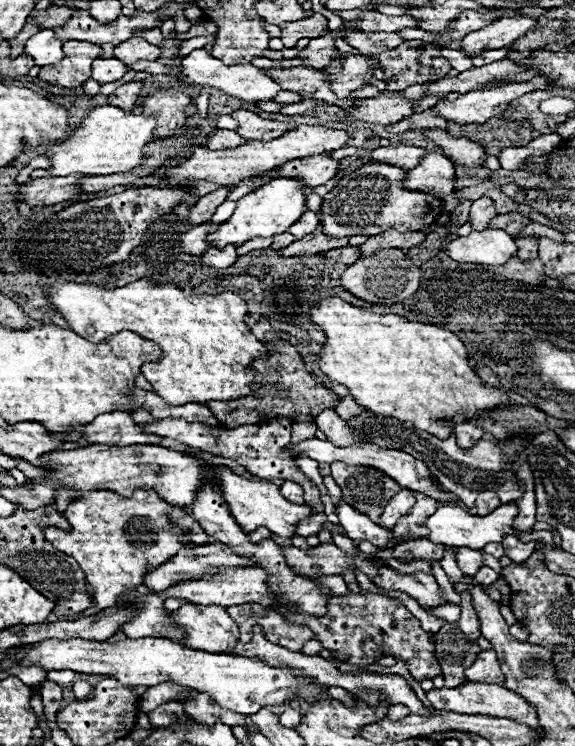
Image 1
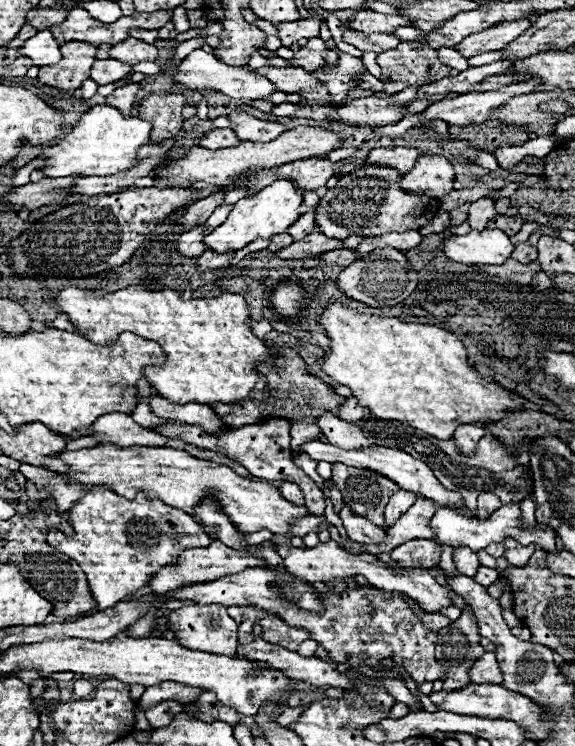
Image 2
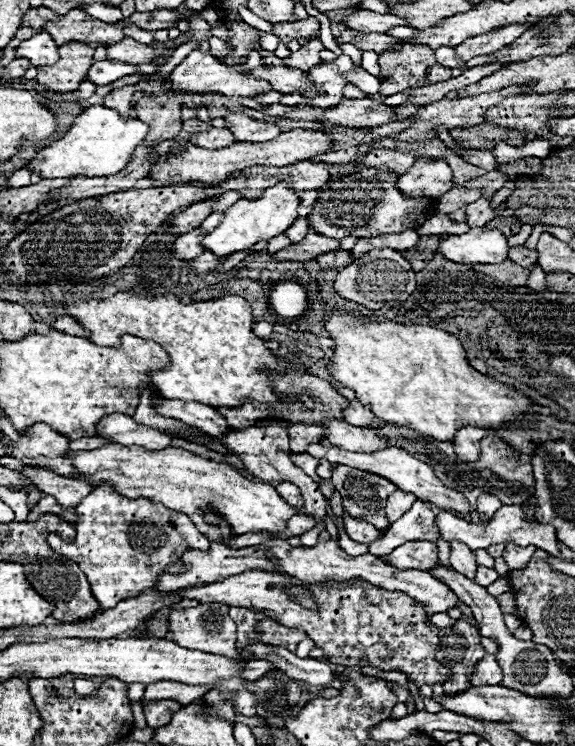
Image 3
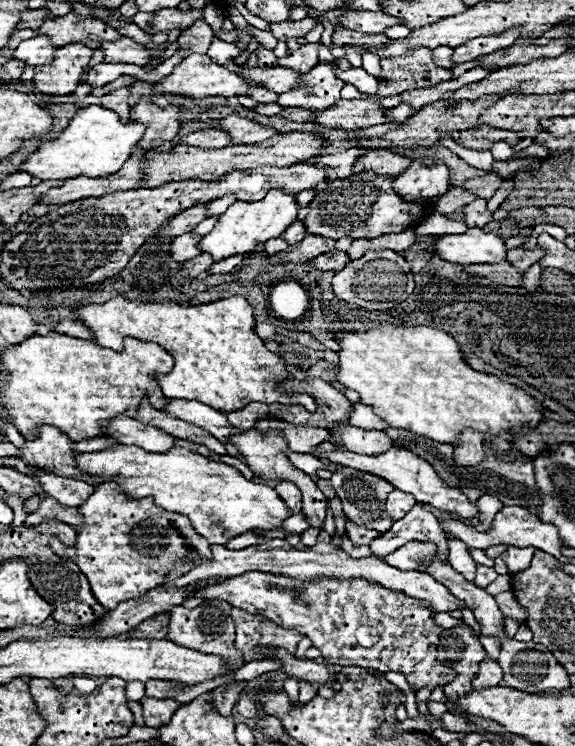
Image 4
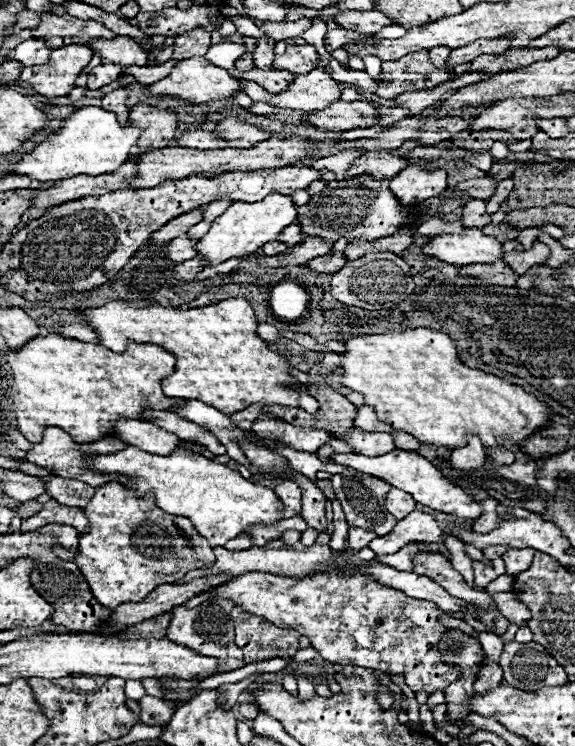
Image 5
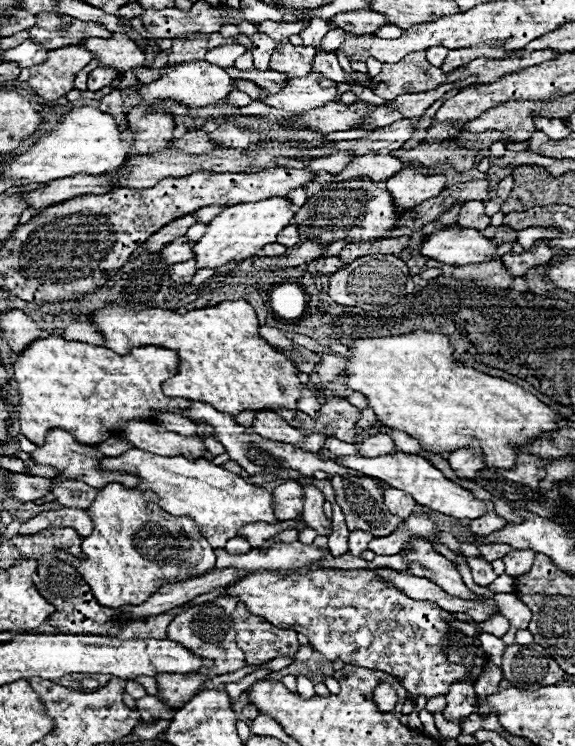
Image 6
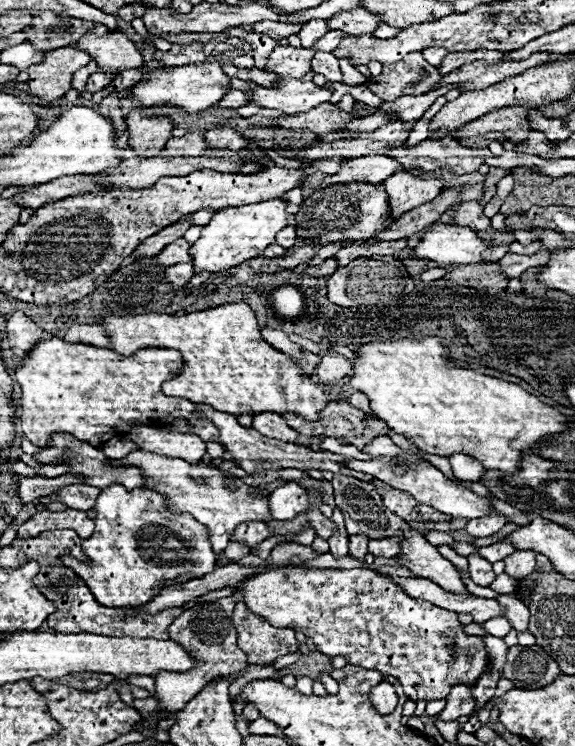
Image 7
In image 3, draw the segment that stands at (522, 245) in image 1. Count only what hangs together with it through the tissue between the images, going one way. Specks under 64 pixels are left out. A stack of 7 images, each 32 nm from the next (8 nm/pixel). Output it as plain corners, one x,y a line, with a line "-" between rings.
514,246
512,252
508,252
508,260
516,262
522,268
528,268
528,266
536,264
538,262
538,256
540,256
538,250
528,250
524,246

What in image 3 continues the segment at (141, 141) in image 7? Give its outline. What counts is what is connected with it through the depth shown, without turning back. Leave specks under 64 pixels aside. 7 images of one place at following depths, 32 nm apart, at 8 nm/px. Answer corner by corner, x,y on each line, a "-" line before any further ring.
170,94
164,106
160,106
154,96
142,98
134,106
136,118
148,124
148,136
144,138
144,146
158,146
164,140
172,140
178,136
182,120
180,120
180,102
176,96
178,94

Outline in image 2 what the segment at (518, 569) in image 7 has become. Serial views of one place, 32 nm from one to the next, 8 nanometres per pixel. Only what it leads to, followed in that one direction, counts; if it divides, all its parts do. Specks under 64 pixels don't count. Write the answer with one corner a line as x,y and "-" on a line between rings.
506,540
504,546
506,546
506,550
504,550
504,558
510,562
510,566
524,566
524,564
530,560
532,552
536,550
534,544
520,546
520,544
514,542
514,540

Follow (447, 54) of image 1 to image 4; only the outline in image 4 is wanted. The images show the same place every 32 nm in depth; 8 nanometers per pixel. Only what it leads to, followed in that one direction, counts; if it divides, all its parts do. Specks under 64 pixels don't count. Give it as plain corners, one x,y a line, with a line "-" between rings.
436,48
432,50
432,58
434,58
434,64
440,64
444,68
454,68
456,64
452,64
452,48

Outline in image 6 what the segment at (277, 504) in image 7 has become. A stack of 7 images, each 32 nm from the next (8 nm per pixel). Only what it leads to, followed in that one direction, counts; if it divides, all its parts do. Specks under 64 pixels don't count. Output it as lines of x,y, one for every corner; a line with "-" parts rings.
288,480
274,488
272,492
276,500
276,518
278,520
292,520
300,516
304,510
304,490
296,480

